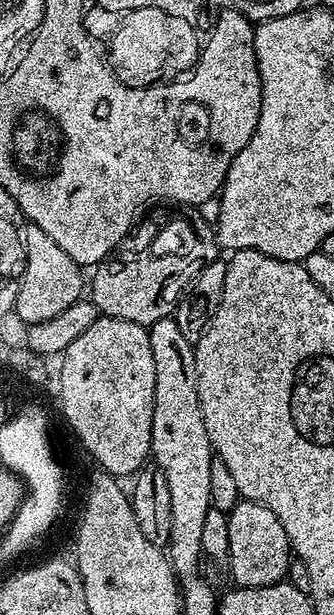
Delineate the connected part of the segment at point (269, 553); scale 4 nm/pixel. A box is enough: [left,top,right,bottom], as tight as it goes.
[227,500,291,588]

